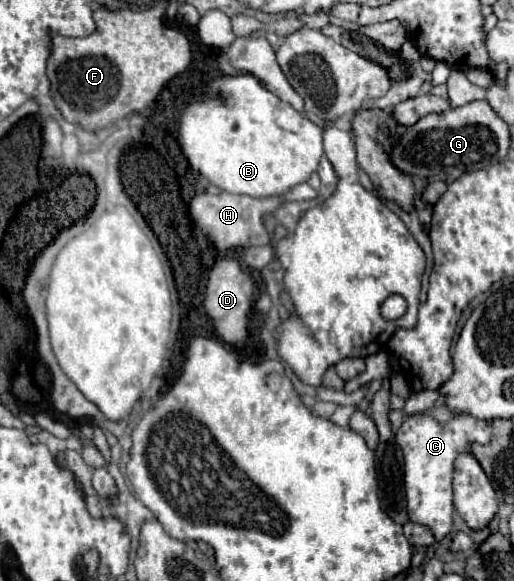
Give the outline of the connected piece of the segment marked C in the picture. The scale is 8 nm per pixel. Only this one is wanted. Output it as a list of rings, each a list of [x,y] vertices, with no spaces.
[[[413,414],[397,430],[395,442],[401,446],[405,458],[405,500],[409,520],[427,526],[437,542],[441,542],[453,530],[455,508],[451,480],[455,458],[463,452],[469,452],[469,446],[473,442],[487,444],[491,442],[491,438],[493,438],[491,424],[471,414],[457,414],[445,426],[441,426],[433,416]]]

